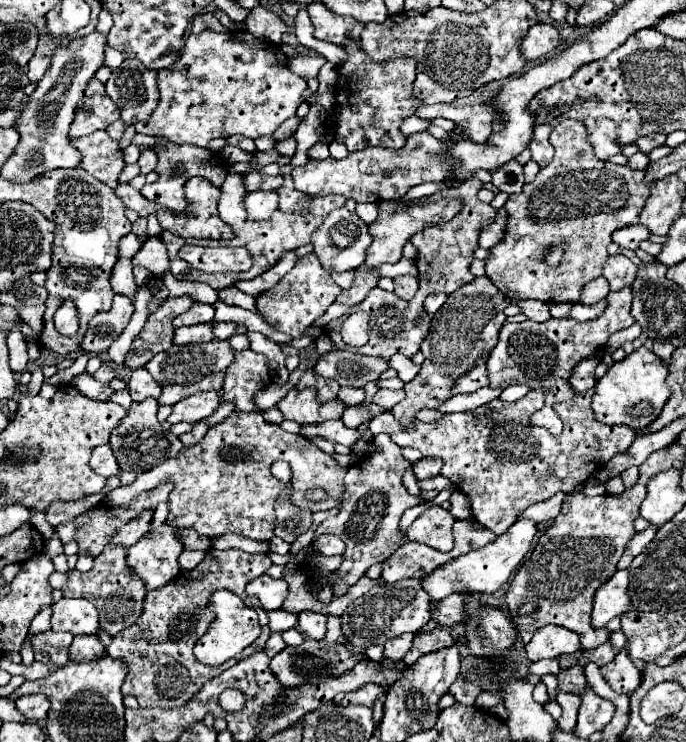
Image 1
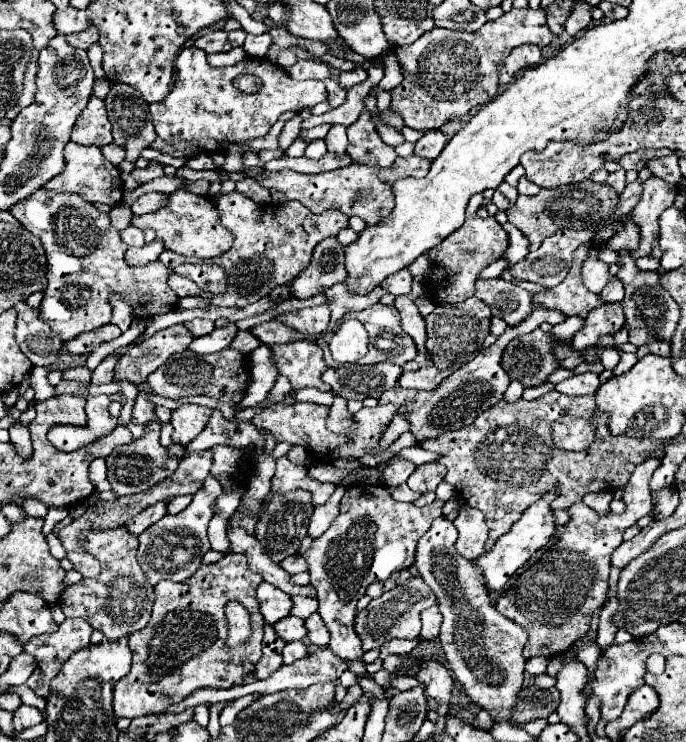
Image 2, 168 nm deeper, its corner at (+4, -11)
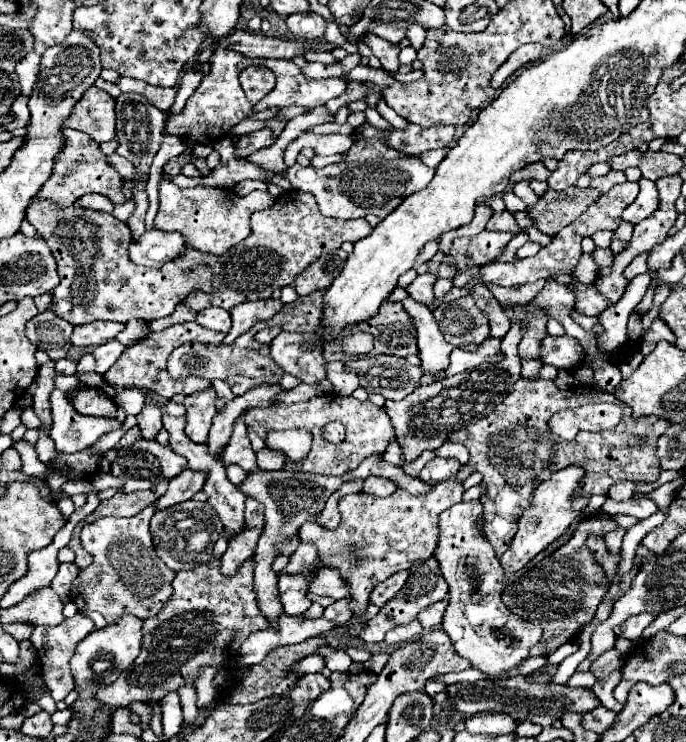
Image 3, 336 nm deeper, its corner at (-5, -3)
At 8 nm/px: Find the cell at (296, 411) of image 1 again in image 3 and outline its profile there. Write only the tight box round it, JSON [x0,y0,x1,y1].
[243,394,395,476]

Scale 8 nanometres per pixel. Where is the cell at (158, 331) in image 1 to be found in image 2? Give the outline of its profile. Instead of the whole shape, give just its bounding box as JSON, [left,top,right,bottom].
[114,324,192,384]

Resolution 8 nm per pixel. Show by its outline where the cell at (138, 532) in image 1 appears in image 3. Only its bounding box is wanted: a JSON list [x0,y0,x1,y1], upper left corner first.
[157,468,205,510]

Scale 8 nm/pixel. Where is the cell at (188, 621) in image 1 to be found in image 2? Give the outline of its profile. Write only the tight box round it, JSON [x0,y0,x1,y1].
[114,554,264,718]

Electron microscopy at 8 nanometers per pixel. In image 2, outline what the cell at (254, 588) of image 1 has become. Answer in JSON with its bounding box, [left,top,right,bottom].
[258,582,292,624]

